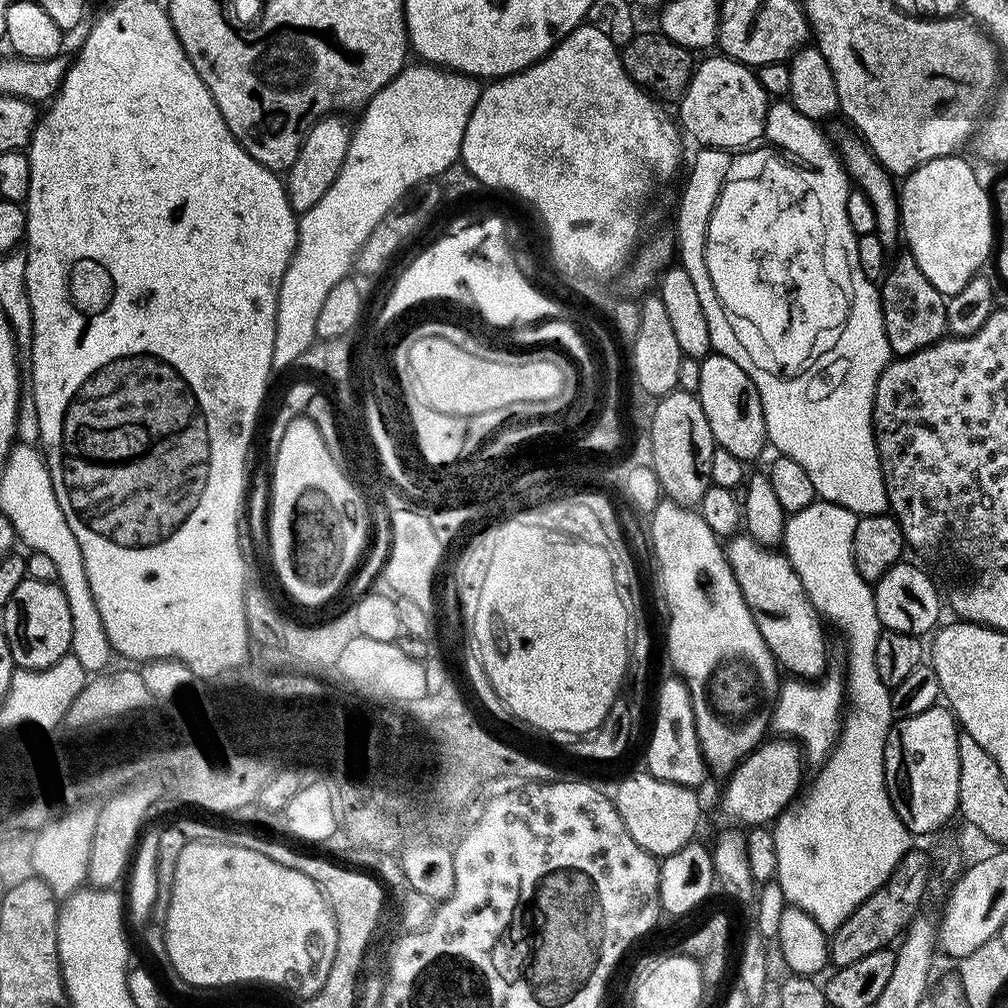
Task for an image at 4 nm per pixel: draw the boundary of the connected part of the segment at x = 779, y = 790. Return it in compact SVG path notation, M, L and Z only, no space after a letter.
M768 738L727 777L720 812L732 826L768 826L797 799L806 761L794 740Z

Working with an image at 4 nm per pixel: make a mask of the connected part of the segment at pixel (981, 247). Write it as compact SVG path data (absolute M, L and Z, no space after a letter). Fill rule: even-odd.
M953 154L919 164L898 188L902 240L908 243L907 251L918 262L918 270L946 298L977 276L994 252L994 205L989 189L980 185L975 170L962 157Z

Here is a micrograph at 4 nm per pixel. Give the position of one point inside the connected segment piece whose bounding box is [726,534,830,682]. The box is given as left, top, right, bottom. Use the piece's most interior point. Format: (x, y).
(789, 623)

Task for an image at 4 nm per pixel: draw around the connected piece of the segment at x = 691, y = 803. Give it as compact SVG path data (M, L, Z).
M647 770L628 776L617 783L614 799L618 814L630 830L630 838L650 855L663 858L693 843L696 827L700 824L700 800L691 788L654 778Z

